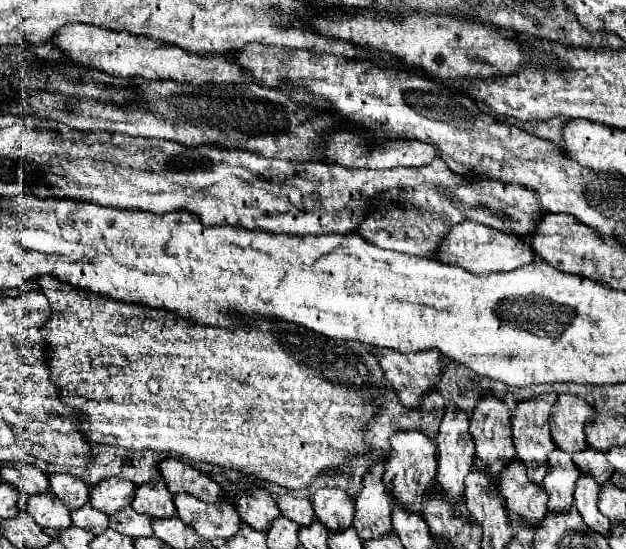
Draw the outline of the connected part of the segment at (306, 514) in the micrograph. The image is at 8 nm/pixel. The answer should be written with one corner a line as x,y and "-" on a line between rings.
285,494
277,498
277,506
285,518
297,522
299,526
309,526
315,520
313,506
307,498
295,498
291,494

